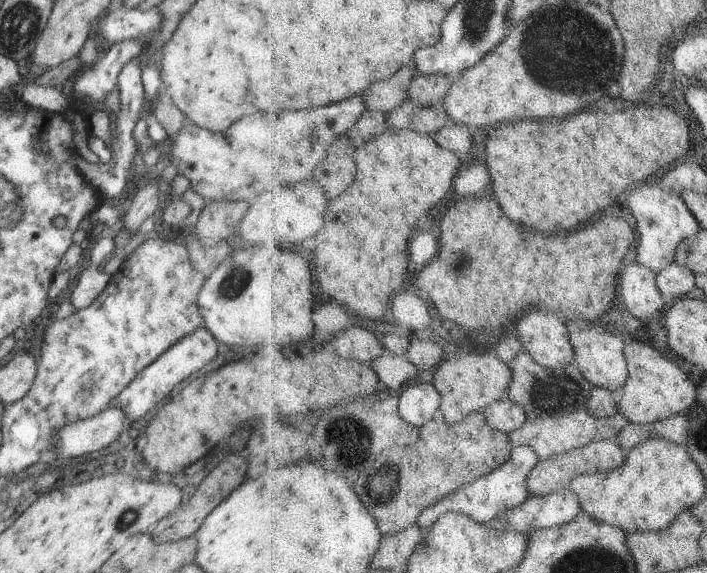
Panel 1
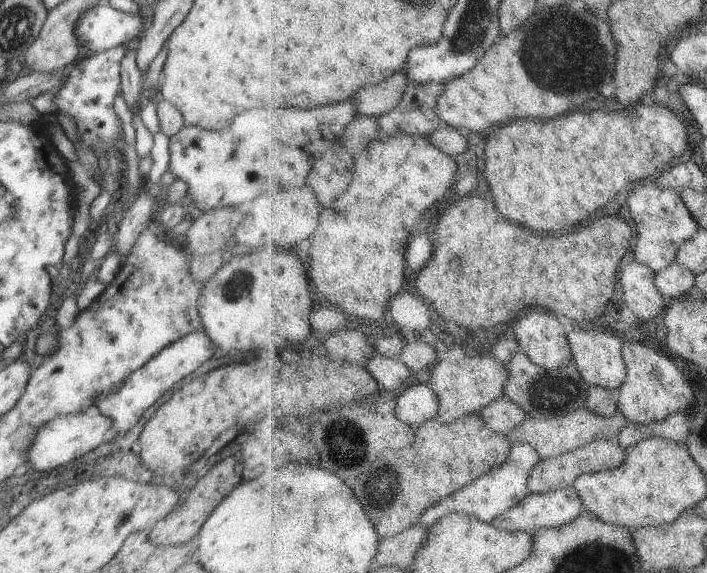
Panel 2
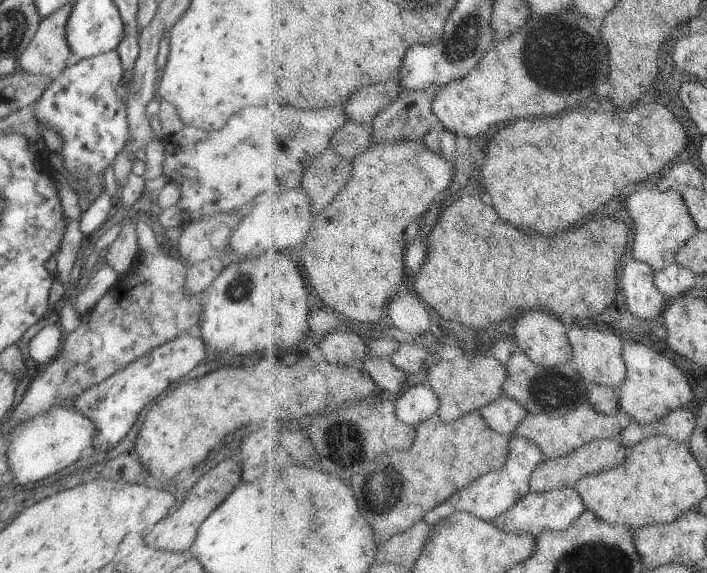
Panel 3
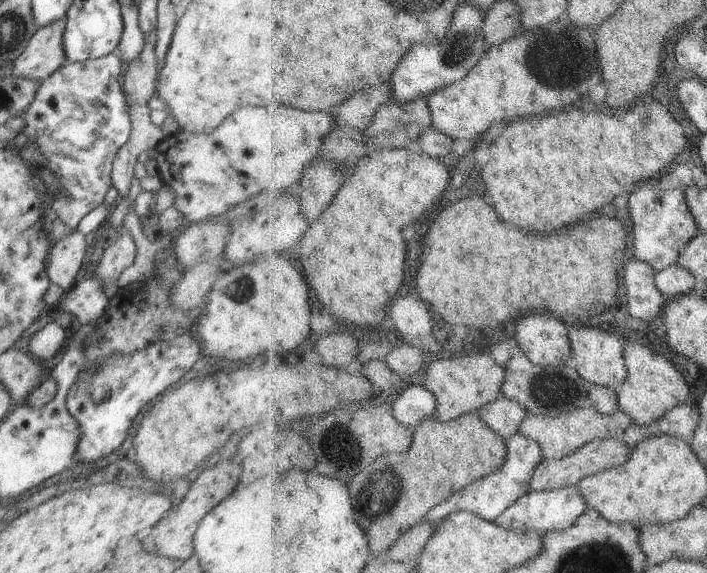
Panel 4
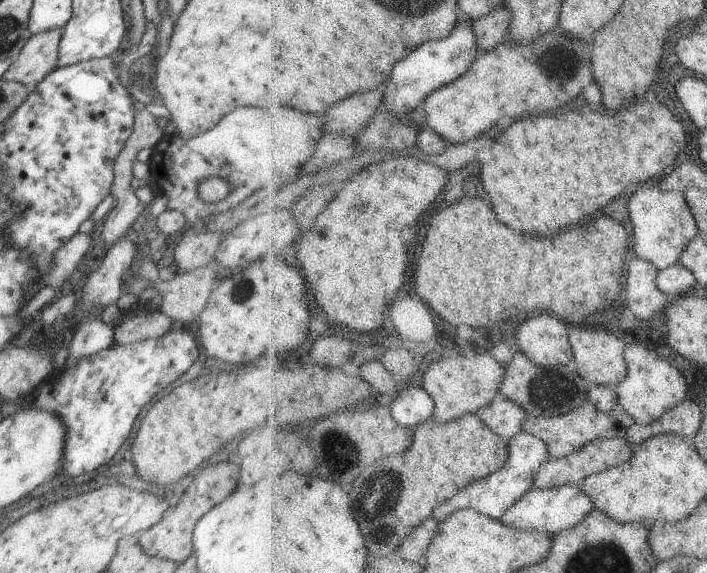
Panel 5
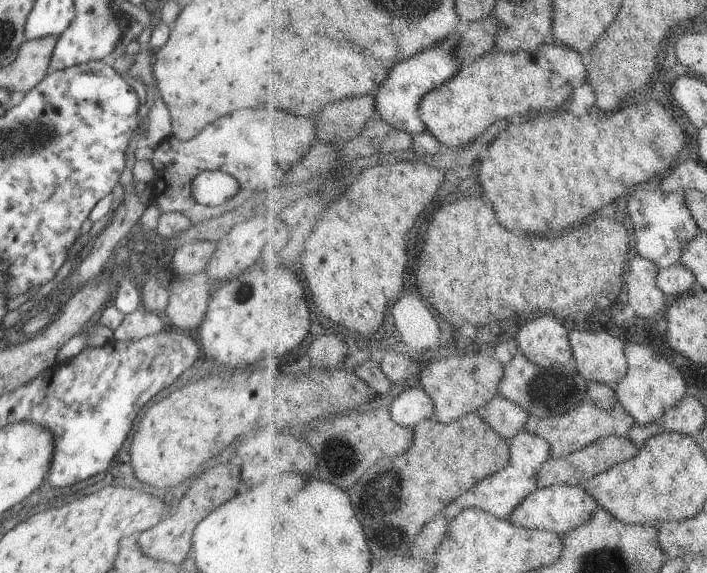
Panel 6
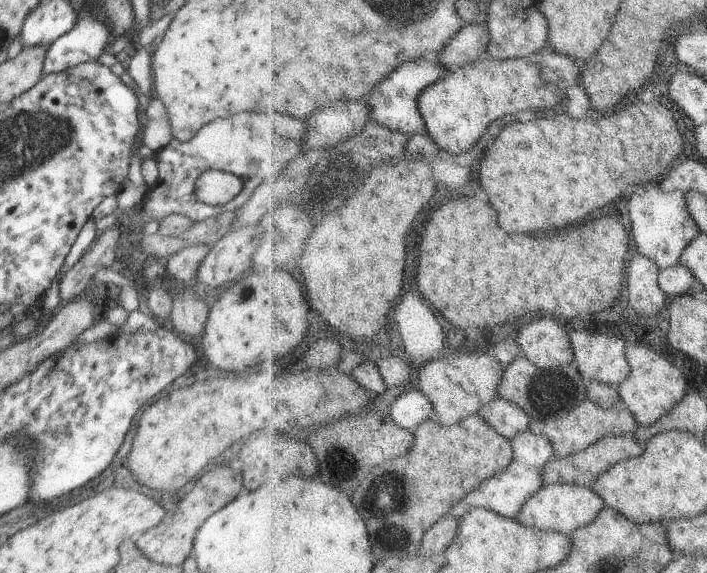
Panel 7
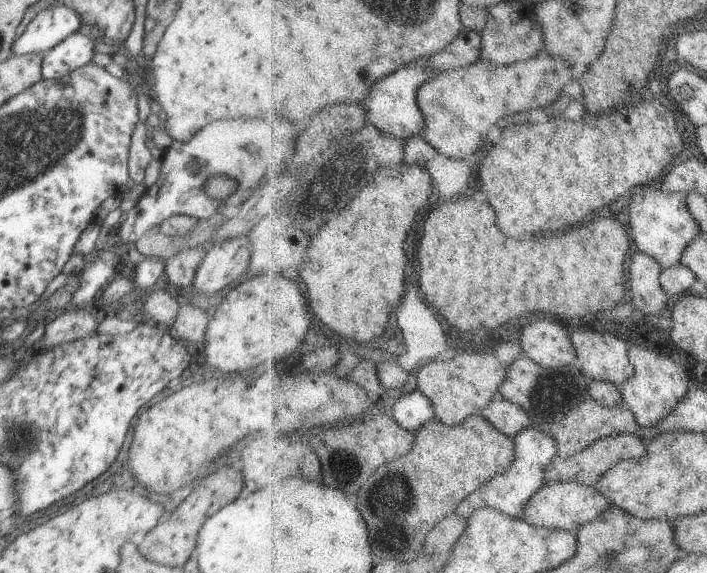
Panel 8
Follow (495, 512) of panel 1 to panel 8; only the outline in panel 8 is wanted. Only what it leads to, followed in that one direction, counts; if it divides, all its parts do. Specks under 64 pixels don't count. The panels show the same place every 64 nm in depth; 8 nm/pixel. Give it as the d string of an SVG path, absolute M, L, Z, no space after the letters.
M532 426L519 434L515 441L518 458L516 458L514 466L504 474L498 475L482 488L478 488L472 496L460 505L458 512L464 518L472 518L472 514L476 510L486 507L500 509L513 517L521 517L530 500L547 485L547 473L550 465L553 464L554 460L557 460L560 454L558 440L543 430L538 430L538 427Z

